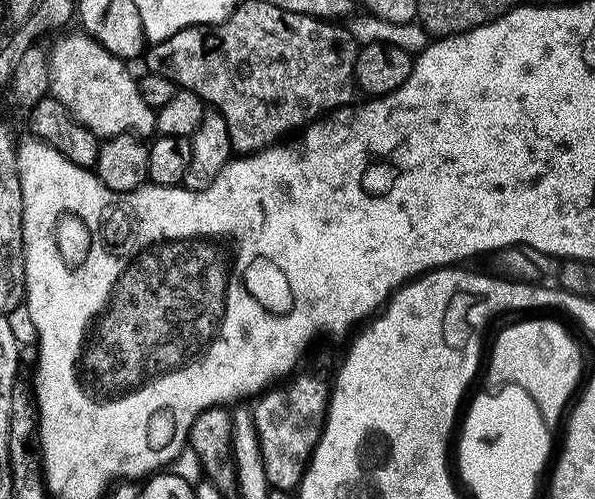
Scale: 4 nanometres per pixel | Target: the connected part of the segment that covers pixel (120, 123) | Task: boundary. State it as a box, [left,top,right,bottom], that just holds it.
[50,32,156,139]

